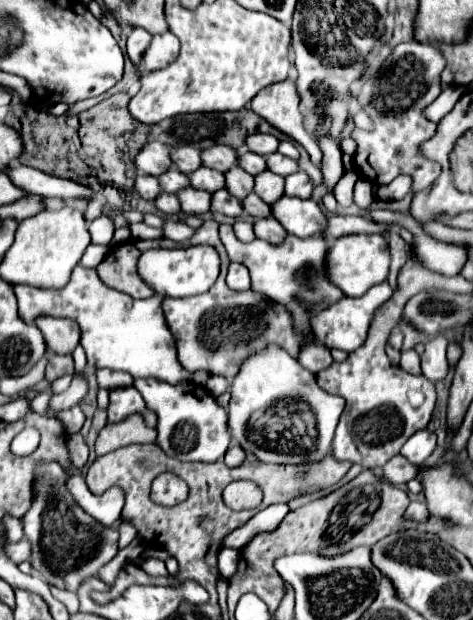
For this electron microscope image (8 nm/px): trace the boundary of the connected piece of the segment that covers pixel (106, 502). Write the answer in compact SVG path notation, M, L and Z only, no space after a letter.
M72 470L70 492L74 494L74 498L82 506L82 510L88 512L92 518L96 518L100 524L114 526L120 520L120 512L122 512L122 490L111 488L106 494L96 496L84 484L82 474L78 470Z

